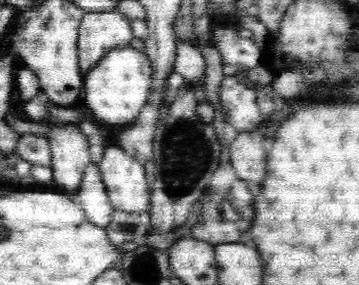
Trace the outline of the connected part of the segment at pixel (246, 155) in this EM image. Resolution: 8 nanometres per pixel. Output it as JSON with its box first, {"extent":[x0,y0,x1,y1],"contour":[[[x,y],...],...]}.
{"extent":[230,131,267,181],"contour":[[[242,131],[230,145],[230,159],[238,179],[262,181],[266,177],[267,153],[260,133]]]}

